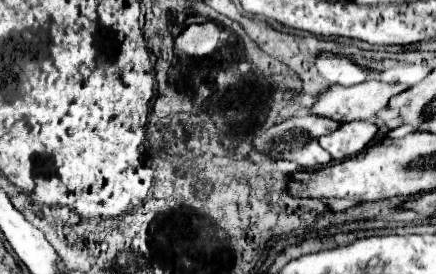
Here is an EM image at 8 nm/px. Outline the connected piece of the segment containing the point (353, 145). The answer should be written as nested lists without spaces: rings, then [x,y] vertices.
[[[370,120],[346,122],[346,124],[340,124],[340,128],[334,130],[332,134],[318,138],[318,144],[332,156],[332,160],[340,162],[340,160],[356,156],[358,152],[368,148],[368,144],[374,140],[376,132],[378,132],[378,128]]]

